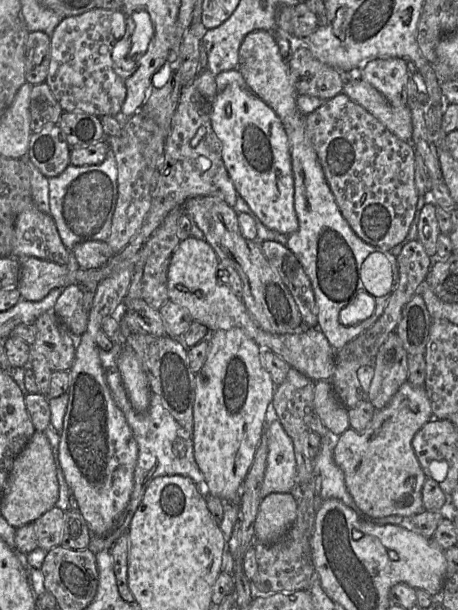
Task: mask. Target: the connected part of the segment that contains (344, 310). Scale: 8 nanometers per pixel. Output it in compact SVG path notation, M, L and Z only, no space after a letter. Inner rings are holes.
M256 30L246 35L239 49L238 70L246 81L248 89L274 110L287 133L294 177L294 208L299 222L298 230L288 236L287 247L297 257L310 279L318 309L317 328L322 331L332 348L335 351L339 350L345 344L369 329L382 315L390 296L397 288L399 282L397 257L392 255L390 251L364 242L356 235L342 216L326 180L317 153L307 136L305 126L305 116L307 114L303 114L297 106L296 99L298 93L293 84L293 76L287 60L280 54L273 32ZM374 252L380 252L385 255L391 264L393 273L391 291L384 296L375 298L365 291L361 282L361 267L366 258Z

